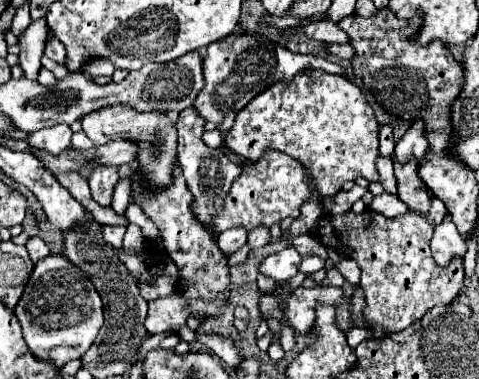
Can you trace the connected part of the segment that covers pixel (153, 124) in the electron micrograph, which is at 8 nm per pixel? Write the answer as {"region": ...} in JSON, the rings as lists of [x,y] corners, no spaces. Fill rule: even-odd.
{"region":[[[112,104],[100,110],[94,110],[82,118],[82,126],[86,136],[94,142],[94,146],[102,146],[112,140],[132,140],[142,148],[142,154],[136,156],[136,172],[150,190],[164,190],[164,186],[172,184],[172,166],[176,160],[176,144],[178,144],[178,128],[174,116],[168,112],[138,112],[128,104]]]}

